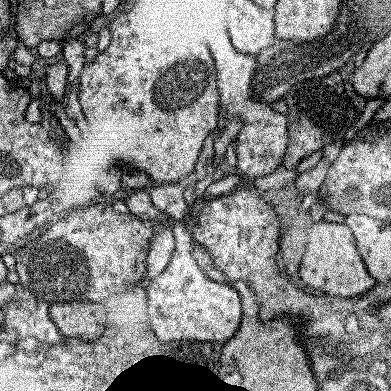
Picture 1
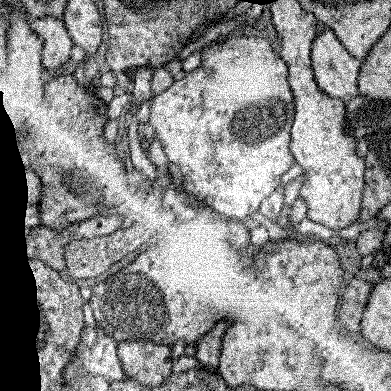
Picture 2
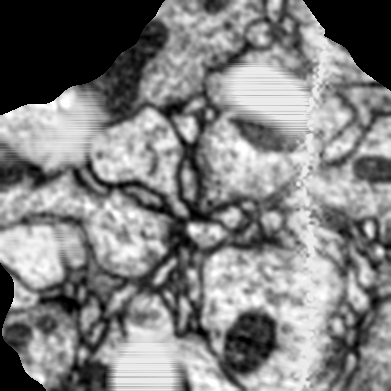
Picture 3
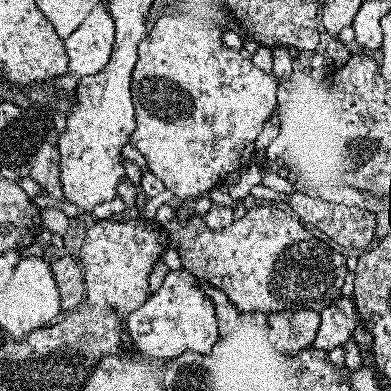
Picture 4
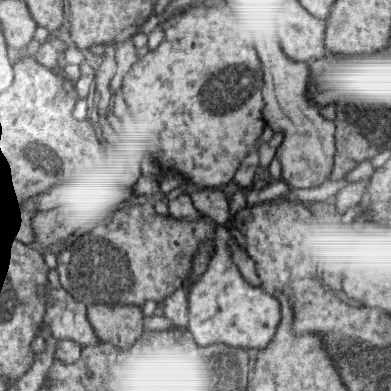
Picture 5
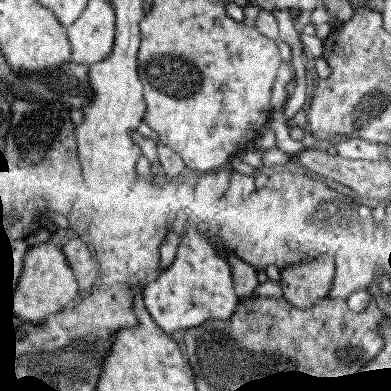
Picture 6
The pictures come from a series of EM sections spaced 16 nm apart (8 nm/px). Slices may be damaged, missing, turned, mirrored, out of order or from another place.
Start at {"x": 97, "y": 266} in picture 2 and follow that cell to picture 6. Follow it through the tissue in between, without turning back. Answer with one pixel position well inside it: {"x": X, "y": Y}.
{"x": 371, "y": 180}

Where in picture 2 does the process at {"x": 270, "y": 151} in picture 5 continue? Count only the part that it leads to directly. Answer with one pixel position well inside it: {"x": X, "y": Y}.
{"x": 291, "y": 194}

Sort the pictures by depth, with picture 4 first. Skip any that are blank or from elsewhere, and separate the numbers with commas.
4, 2, 6, 5, 3, 1

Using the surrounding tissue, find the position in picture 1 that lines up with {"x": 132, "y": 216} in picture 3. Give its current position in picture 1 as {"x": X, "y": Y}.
{"x": 227, "y": 249}

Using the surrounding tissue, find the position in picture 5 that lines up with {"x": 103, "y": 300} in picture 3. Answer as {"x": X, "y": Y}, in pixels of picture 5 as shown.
{"x": 334, "y": 197}

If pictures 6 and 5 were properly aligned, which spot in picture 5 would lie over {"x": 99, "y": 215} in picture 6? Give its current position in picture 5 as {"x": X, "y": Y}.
{"x": 309, "y": 223}

